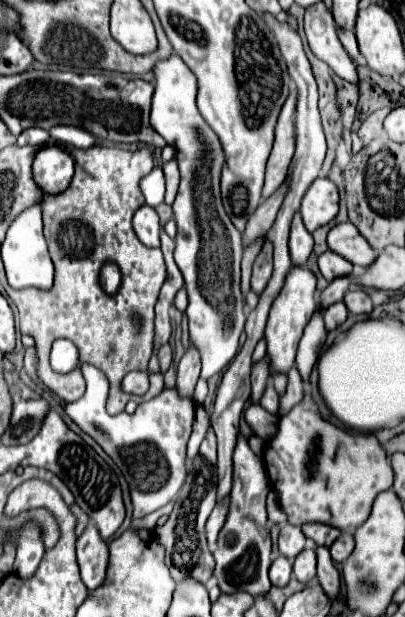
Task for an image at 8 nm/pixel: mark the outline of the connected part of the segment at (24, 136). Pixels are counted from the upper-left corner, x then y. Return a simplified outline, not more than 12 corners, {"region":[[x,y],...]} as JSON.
{"region":[[29,128],[17,136],[19,146],[47,144],[49,132]]}

